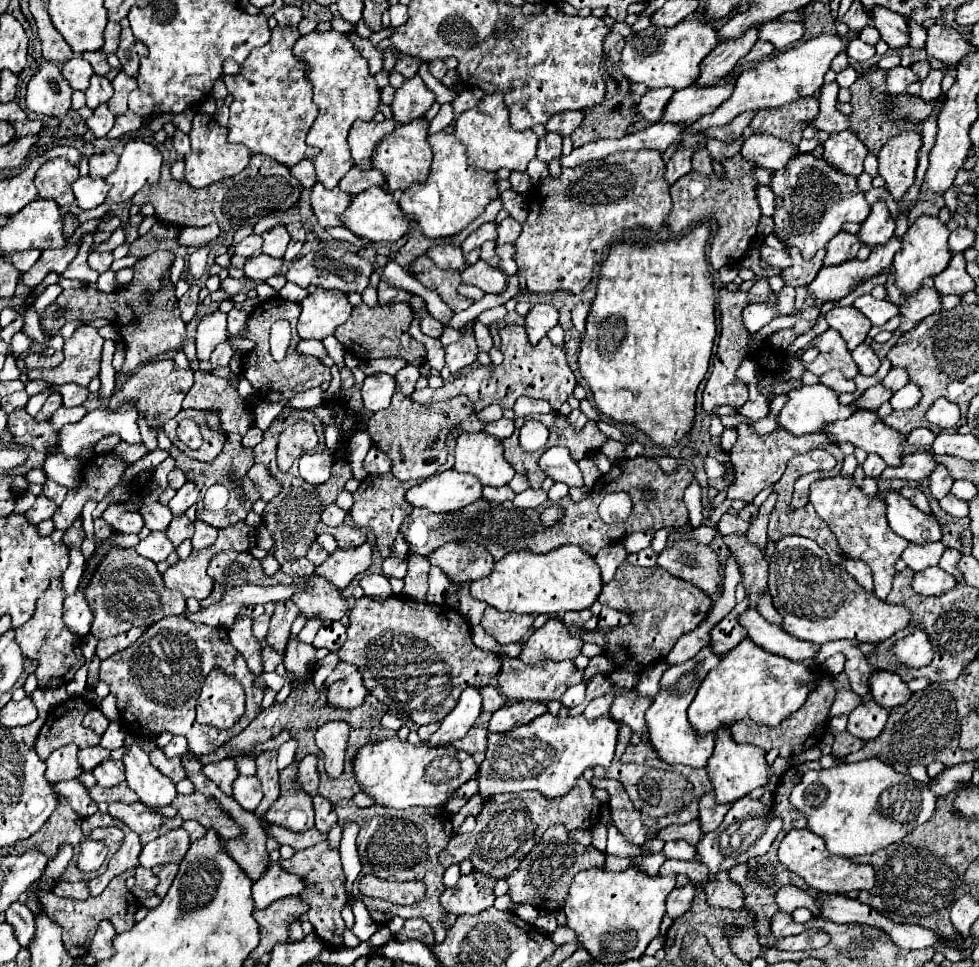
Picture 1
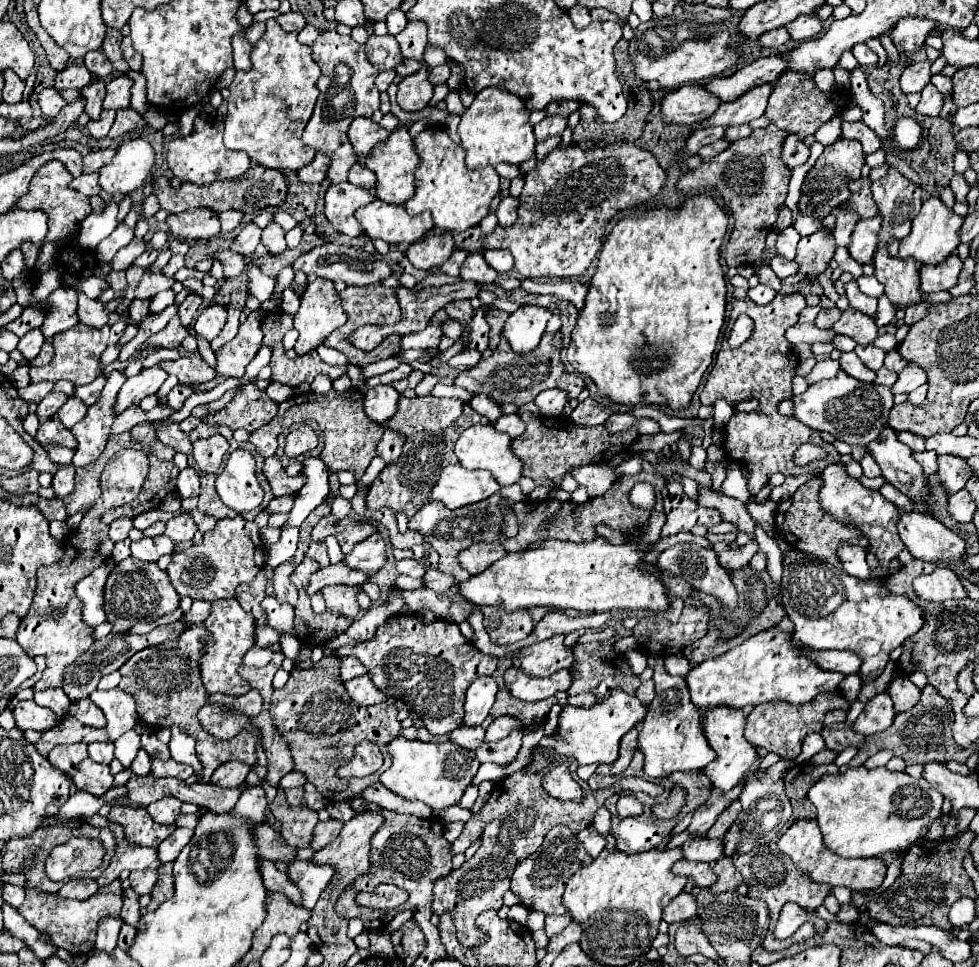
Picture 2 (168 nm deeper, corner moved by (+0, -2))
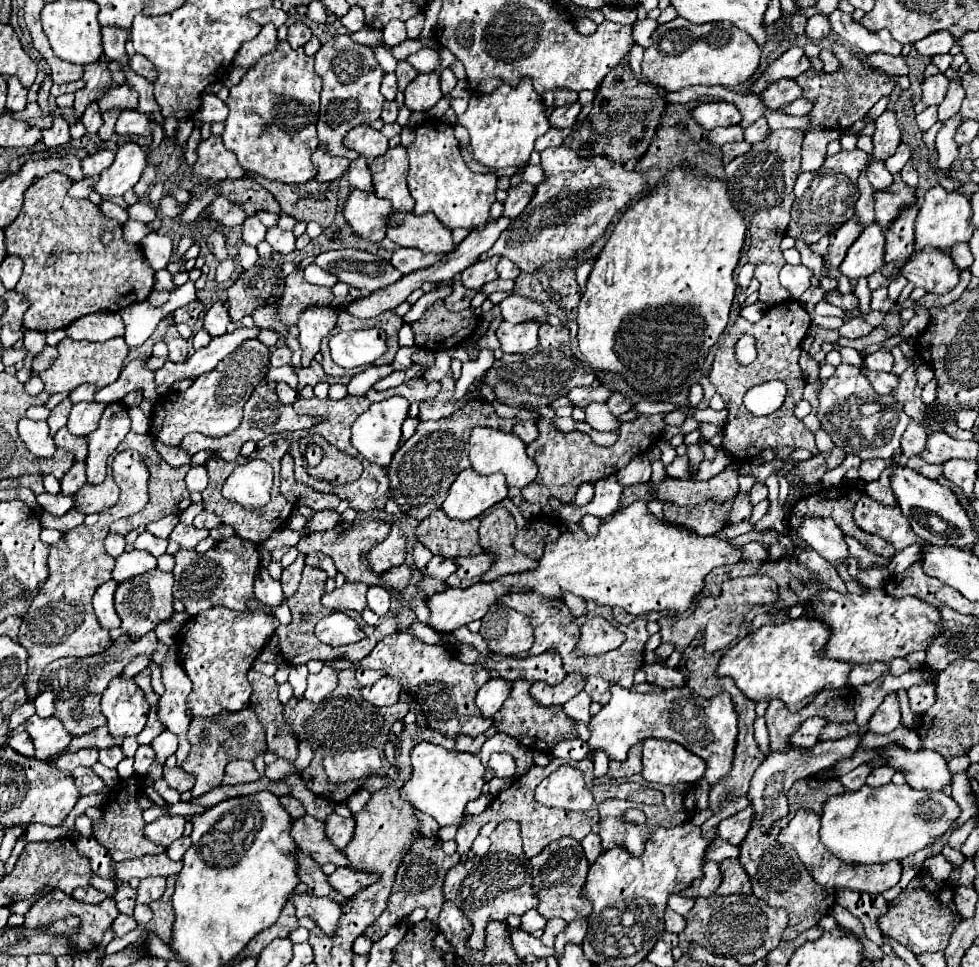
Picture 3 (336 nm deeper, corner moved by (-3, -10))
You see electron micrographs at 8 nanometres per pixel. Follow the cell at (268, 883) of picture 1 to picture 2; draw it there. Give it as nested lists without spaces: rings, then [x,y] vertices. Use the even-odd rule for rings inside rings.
[[[293,859],[287,865],[287,869],[289,869],[287,871],[289,879],[301,891],[303,907],[305,909],[313,909],[321,895],[321,891],[327,887],[327,883],[333,877],[333,867],[329,867],[329,865],[315,865],[311,861],[297,861],[297,859]]]

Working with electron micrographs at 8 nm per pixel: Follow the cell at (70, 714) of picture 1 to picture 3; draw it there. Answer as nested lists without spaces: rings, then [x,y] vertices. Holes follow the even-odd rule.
[[[98,727],[82,737],[72,737],[72,743],[68,747],[68,751],[78,751],[78,749],[84,749],[84,747],[94,747],[94,749],[108,749],[108,747],[114,747],[114,745],[120,745],[122,739],[118,737],[112,737],[108,733],[108,727]]]

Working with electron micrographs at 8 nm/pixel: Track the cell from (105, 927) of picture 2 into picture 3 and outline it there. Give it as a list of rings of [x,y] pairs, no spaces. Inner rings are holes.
[[[118,915],[116,919],[114,919],[114,923],[112,923],[112,927],[114,927],[114,931],[116,931],[116,937],[122,937],[122,935],[126,935],[128,931],[132,931],[132,929],[136,929],[136,919],[134,917],[128,917],[128,915]]]

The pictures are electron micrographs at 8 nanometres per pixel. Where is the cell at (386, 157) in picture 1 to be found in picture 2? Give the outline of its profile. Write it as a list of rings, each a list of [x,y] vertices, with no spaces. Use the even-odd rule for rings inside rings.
[[[403,125],[395,131],[391,131],[387,141],[379,143],[377,147],[373,147],[373,151],[369,151],[365,165],[367,165],[367,169],[371,169],[377,175],[377,197],[381,201],[401,205],[413,197],[413,193],[415,193],[415,171],[419,169],[419,163],[421,163],[413,145],[415,145],[415,139],[409,135],[409,129]]]

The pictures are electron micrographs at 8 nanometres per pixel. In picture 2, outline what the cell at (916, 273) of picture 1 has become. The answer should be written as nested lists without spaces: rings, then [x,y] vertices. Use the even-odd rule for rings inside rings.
[[[929,197],[923,201],[923,207],[919,215],[913,219],[911,233],[901,239],[899,247],[899,259],[909,259],[913,257],[919,265],[939,265],[943,263],[959,245],[959,235],[957,229],[961,227],[963,217],[955,215],[951,209],[947,209],[939,197]]]

